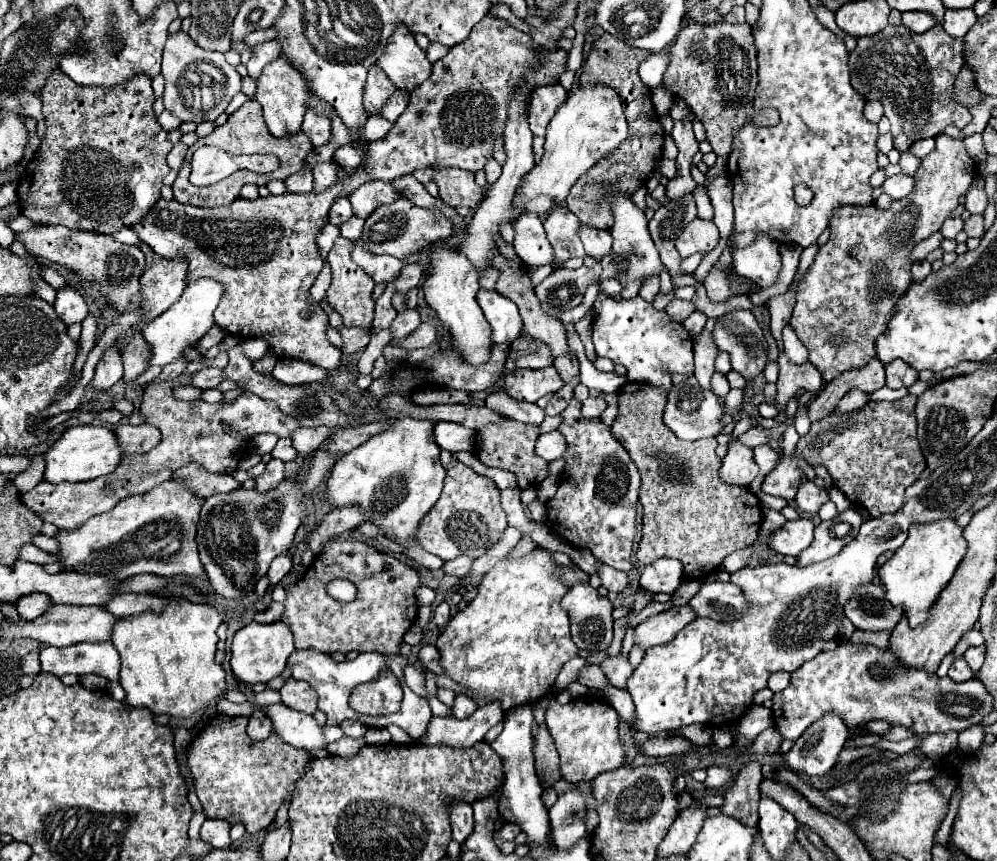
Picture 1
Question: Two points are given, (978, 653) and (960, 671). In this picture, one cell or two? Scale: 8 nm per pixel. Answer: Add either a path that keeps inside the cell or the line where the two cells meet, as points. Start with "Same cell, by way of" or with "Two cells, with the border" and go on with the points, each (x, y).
Two cells, with the border (963, 657), (966, 659), (968, 666), (970, 666), (970, 668), (976, 674)

